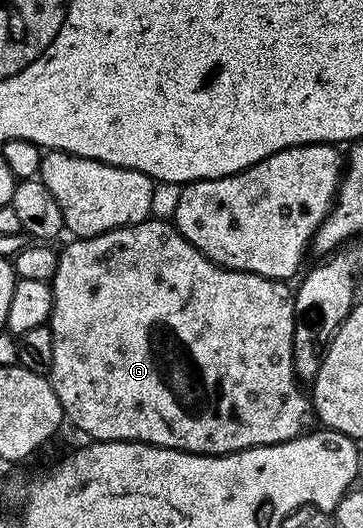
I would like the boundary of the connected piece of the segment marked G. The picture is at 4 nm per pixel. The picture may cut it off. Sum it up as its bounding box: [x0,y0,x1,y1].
[47,218,311,456]

